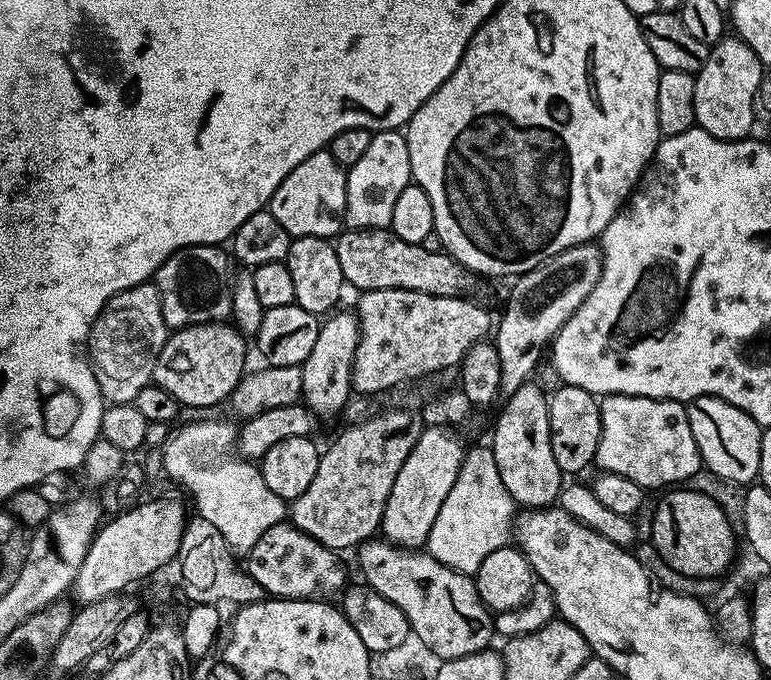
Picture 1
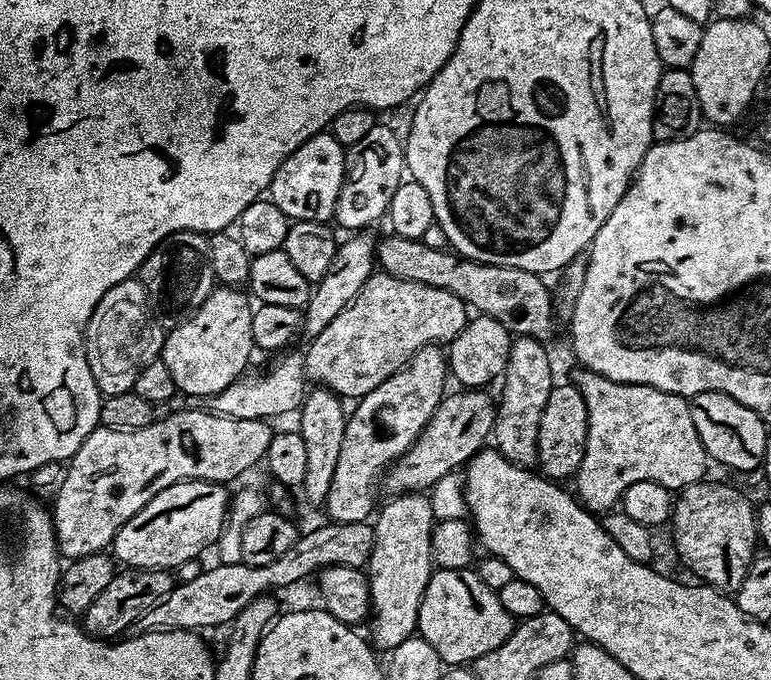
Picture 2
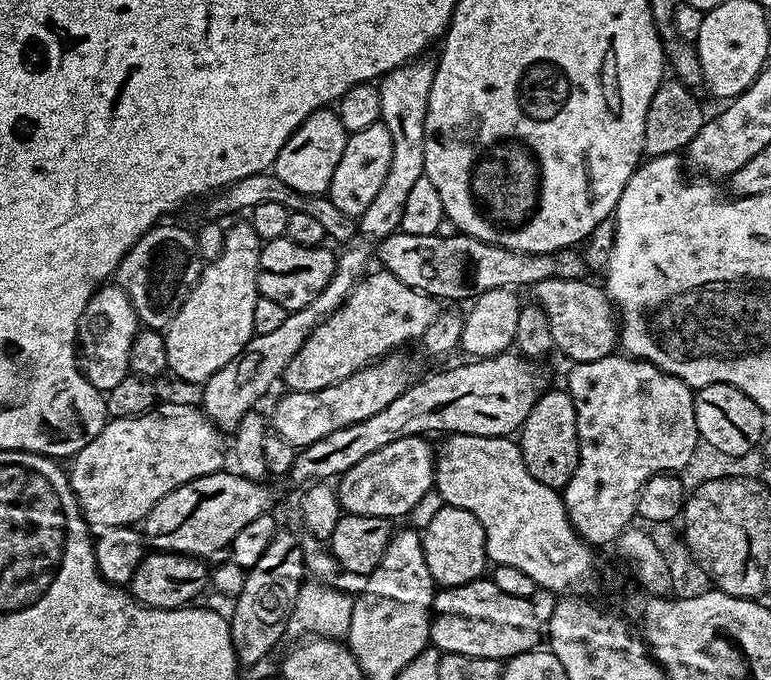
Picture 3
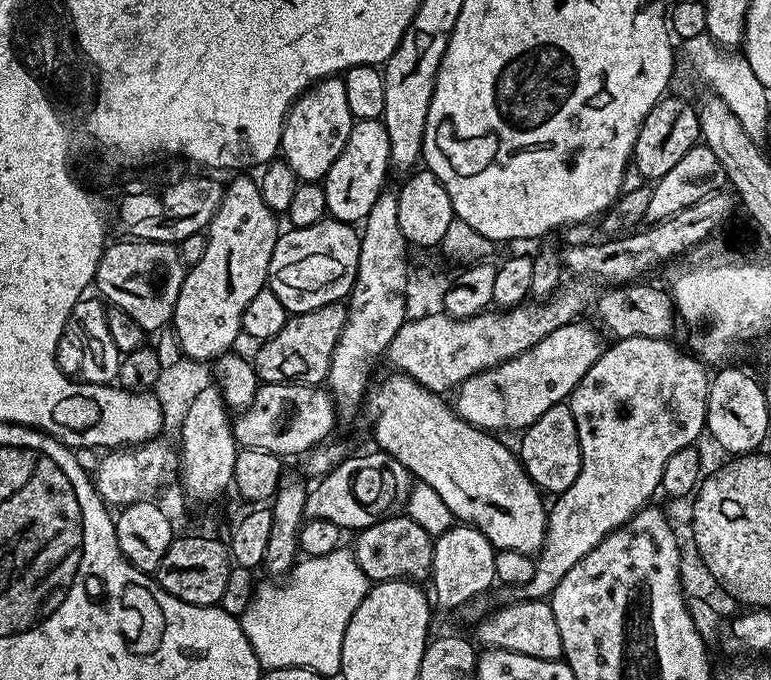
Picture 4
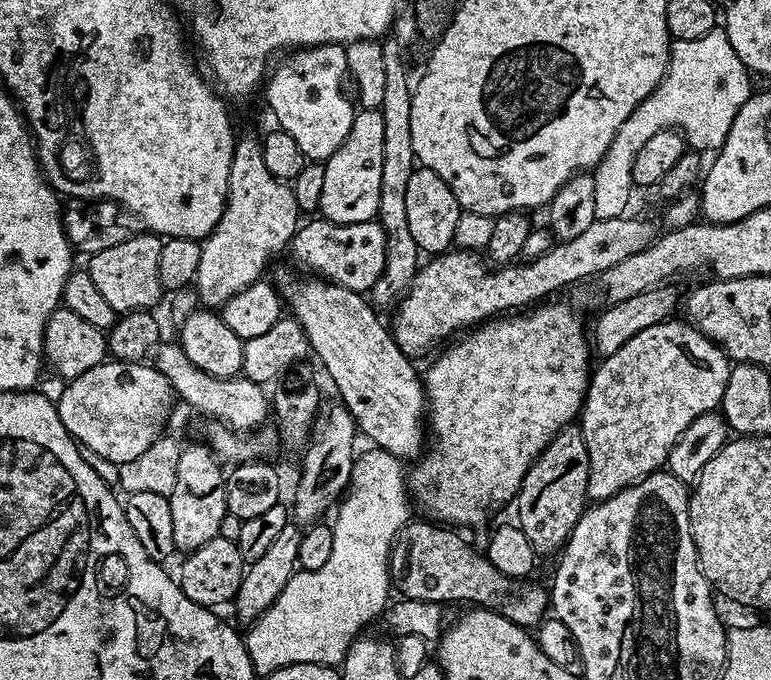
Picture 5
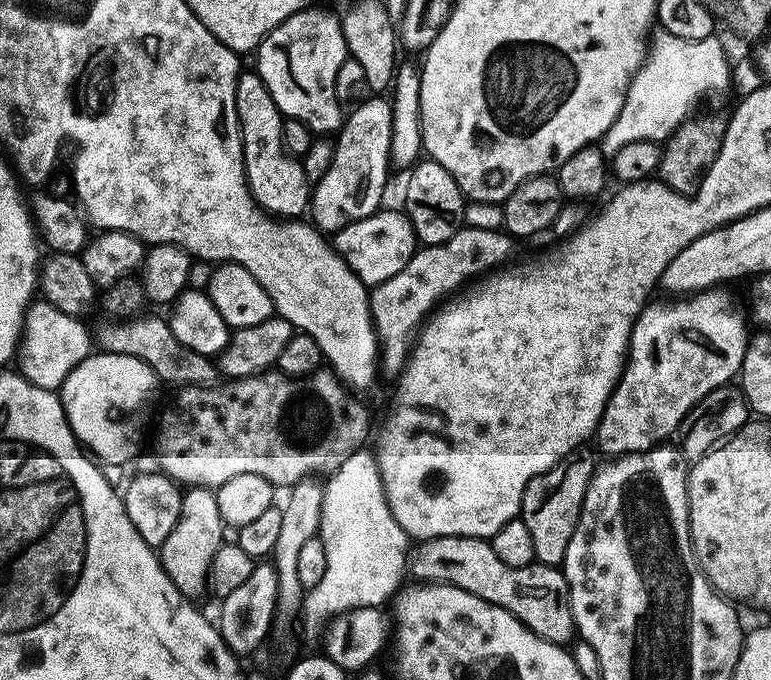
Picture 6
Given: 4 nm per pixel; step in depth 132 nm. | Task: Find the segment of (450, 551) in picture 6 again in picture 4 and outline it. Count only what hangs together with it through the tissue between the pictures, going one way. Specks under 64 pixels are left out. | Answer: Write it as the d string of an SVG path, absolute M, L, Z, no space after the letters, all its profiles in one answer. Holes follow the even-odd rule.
M388 514L376 523L357 531L356 561L360 567L361 577L372 582L381 580L410 580L424 582L432 575L433 537L418 522L414 522L407 514Z

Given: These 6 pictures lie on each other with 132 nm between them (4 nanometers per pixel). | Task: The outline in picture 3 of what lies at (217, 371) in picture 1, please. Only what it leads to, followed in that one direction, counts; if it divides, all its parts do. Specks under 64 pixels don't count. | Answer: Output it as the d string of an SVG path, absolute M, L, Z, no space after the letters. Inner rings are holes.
M251 222L236 224L229 227L224 234L222 254L218 258L207 261L201 272L198 282L192 287L191 294L182 302L182 310L163 329L166 342L166 358L168 359L168 372L176 375L178 379L185 380L188 384L203 385L205 380L222 370L226 362L234 359L248 344L254 335L254 302L258 298L256 291L256 275L262 241L254 230Z

